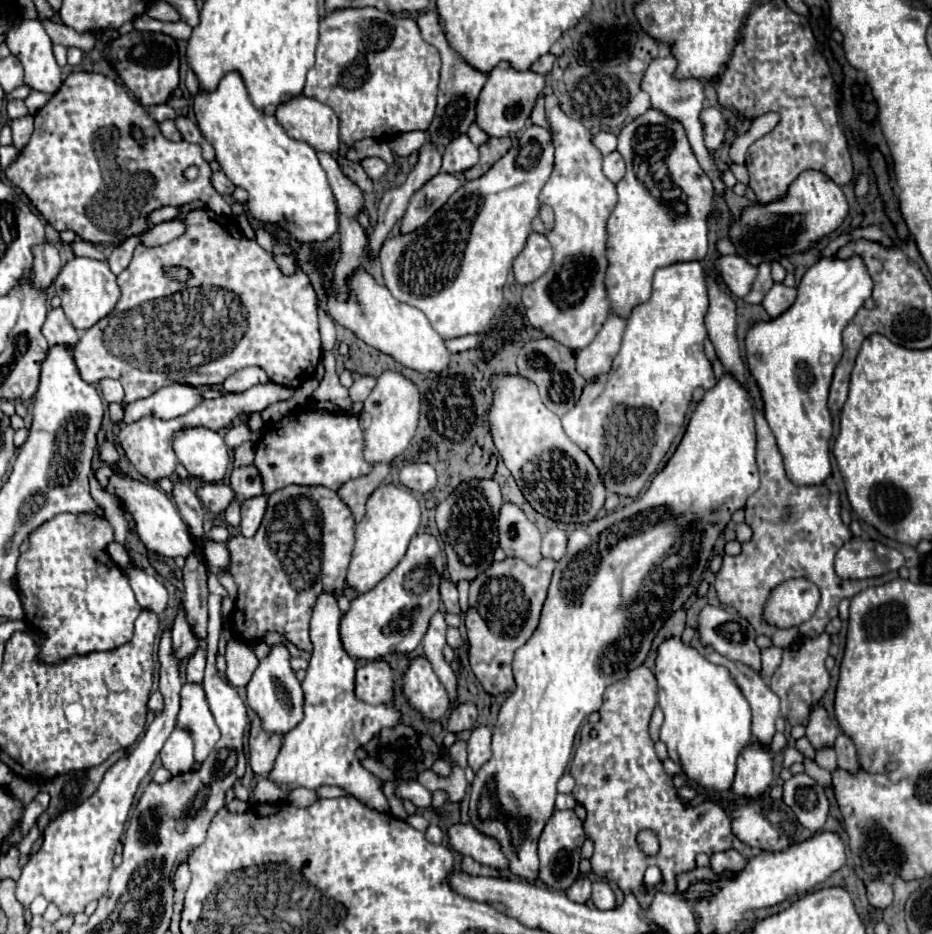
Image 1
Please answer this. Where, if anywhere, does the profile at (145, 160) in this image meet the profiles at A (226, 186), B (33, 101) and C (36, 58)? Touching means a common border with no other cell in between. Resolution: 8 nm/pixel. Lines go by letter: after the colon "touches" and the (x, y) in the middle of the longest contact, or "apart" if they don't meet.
A: touches (213, 187)
B: touches (43, 105)
C: touches (58, 88)

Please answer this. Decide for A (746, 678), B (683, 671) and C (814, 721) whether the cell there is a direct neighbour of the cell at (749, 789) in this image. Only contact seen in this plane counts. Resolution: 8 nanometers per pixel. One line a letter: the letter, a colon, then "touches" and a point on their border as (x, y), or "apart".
A: touches (760, 742)
B: touches (736, 763)
C: apart

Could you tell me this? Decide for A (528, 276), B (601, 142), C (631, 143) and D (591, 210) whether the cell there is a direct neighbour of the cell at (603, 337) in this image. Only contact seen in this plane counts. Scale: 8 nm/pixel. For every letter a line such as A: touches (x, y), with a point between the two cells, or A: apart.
A: apart
B: apart
C: touches (651, 287)
D: touches (595, 335)

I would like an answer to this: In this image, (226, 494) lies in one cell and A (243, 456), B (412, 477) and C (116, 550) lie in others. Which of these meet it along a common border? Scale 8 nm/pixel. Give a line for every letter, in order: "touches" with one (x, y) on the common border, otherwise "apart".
A: apart
B: apart
C: apart

